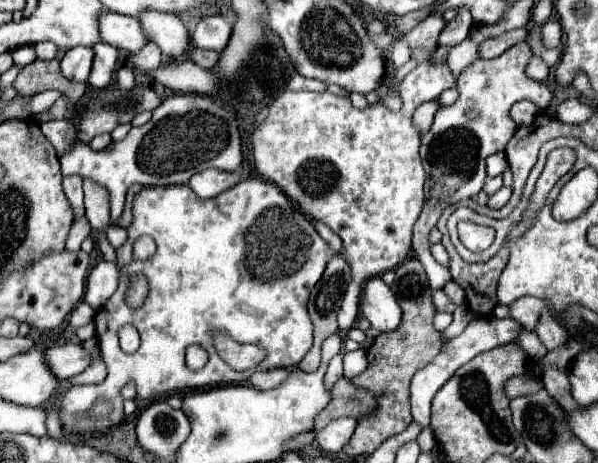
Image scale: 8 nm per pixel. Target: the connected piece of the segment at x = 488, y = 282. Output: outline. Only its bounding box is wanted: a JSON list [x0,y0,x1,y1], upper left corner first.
[437,199,507,317]

